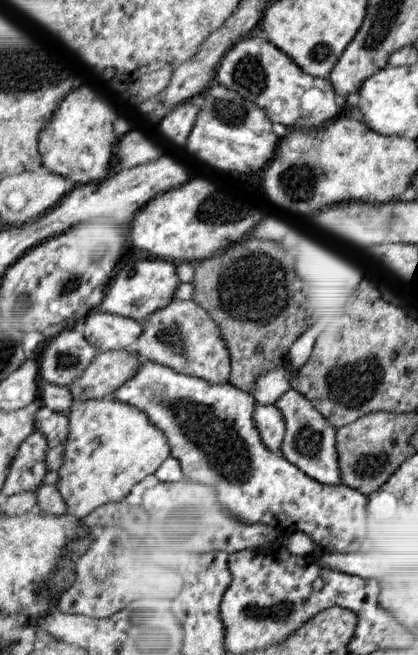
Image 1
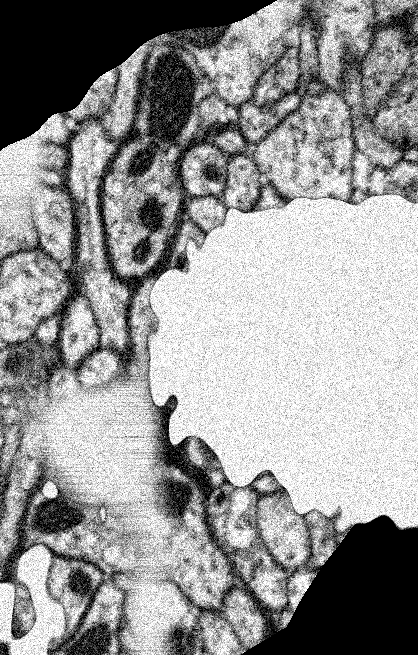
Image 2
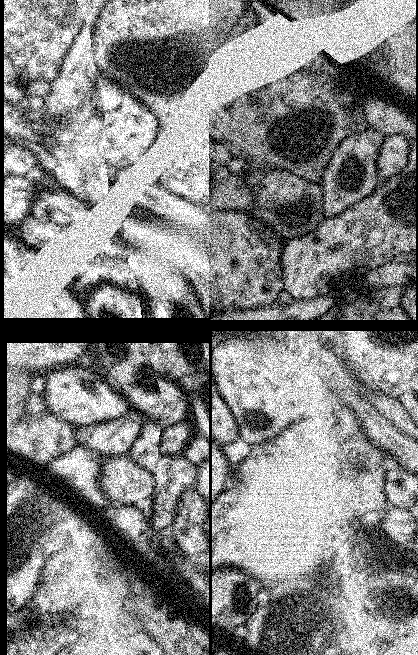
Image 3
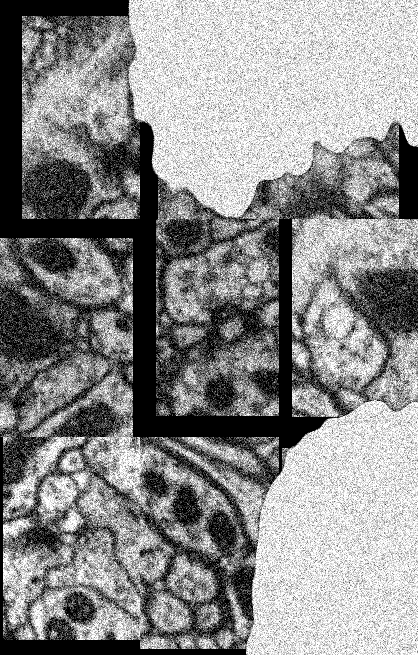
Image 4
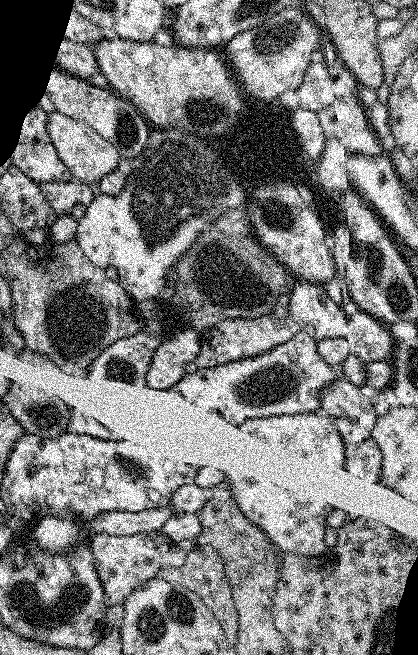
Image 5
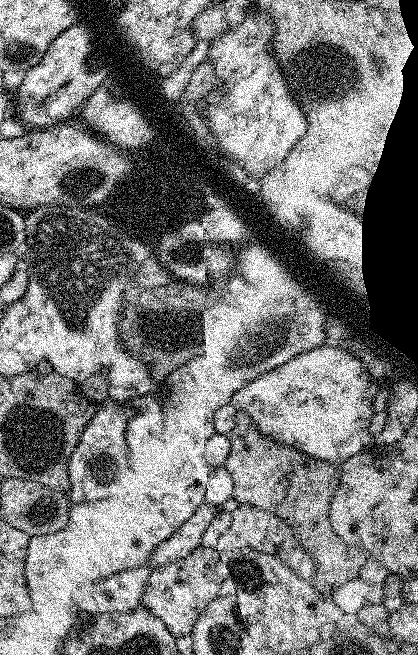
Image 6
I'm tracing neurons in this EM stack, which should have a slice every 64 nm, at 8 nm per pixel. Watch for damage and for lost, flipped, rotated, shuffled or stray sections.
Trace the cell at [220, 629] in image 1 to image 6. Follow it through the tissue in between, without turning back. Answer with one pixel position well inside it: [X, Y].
[177, 593]

